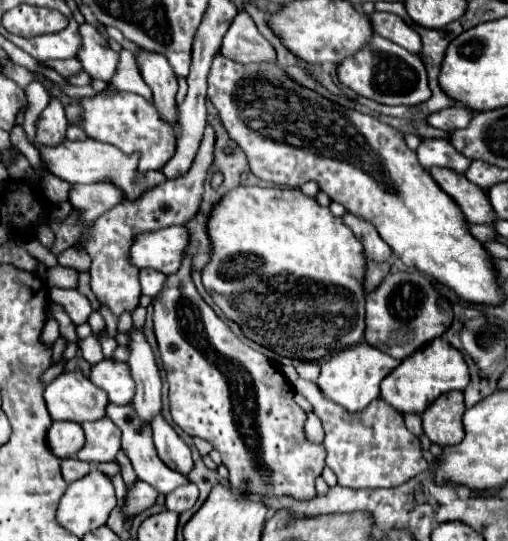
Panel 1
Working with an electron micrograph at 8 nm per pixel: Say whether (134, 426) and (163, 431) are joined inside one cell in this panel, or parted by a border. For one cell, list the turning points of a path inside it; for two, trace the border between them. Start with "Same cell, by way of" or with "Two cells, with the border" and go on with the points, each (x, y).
Two cells, with the border (150, 423), (153, 430), (153, 443), (160, 460), (168, 468), (188, 477)

